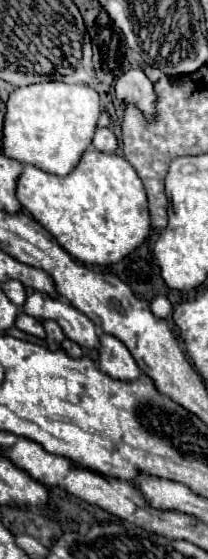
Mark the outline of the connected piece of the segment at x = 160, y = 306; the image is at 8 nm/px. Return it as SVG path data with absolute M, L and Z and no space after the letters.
M155 297L153 301L151 301L151 311L153 311L153 315L155 317L161 317L161 319L165 319L165 317L169 317L171 315L171 303L167 301L167 297Z

